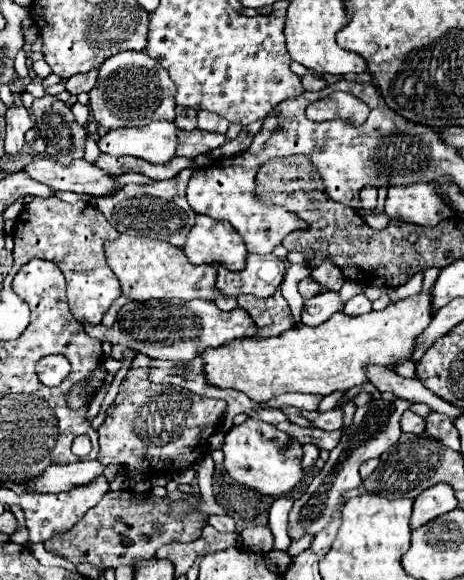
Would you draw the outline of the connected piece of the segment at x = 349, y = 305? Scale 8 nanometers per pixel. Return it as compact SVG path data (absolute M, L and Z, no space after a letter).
M362 293L356 295L356 297L352 297L344 305L344 313L346 315L364 315L368 311L372 311L372 301L366 299L366 295L362 295Z

